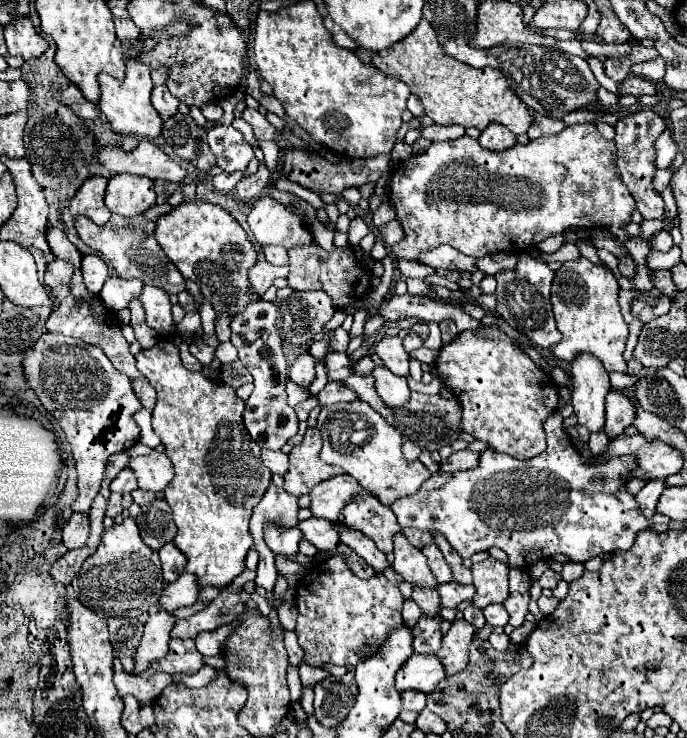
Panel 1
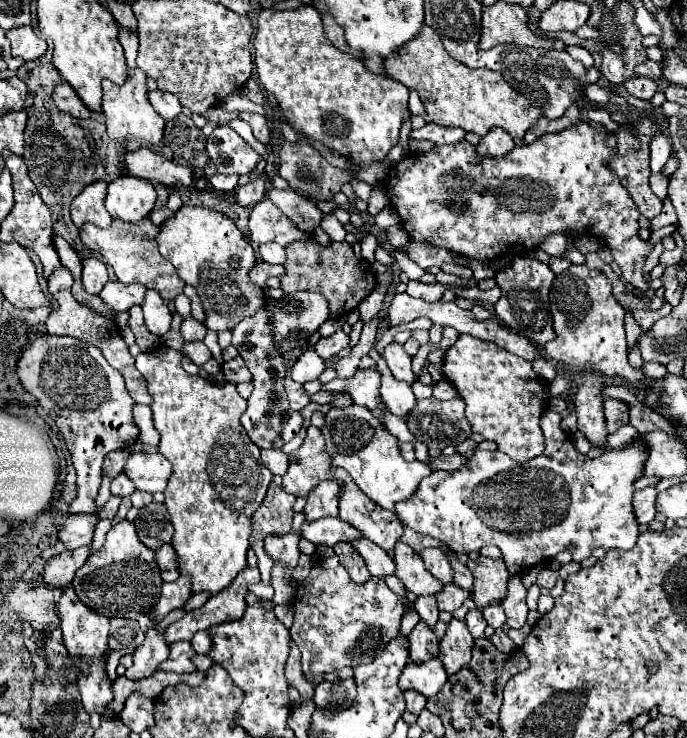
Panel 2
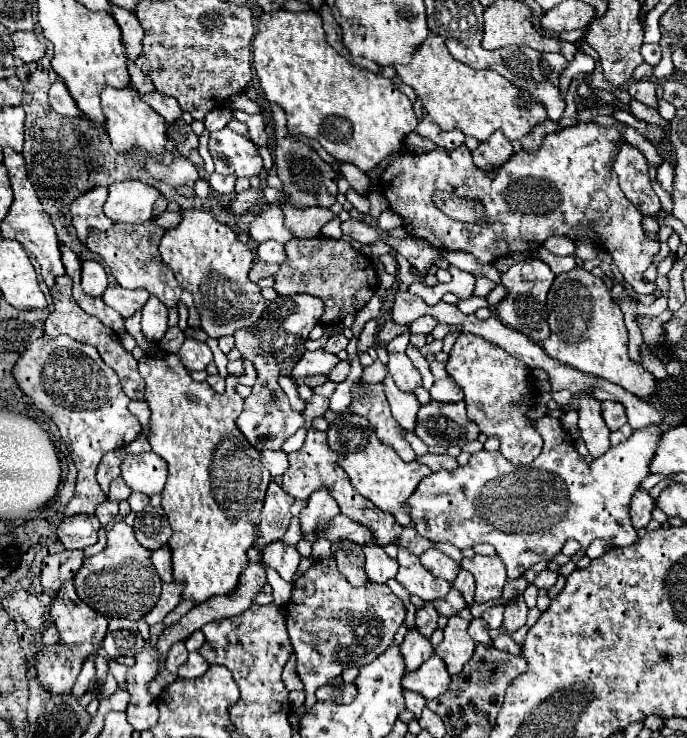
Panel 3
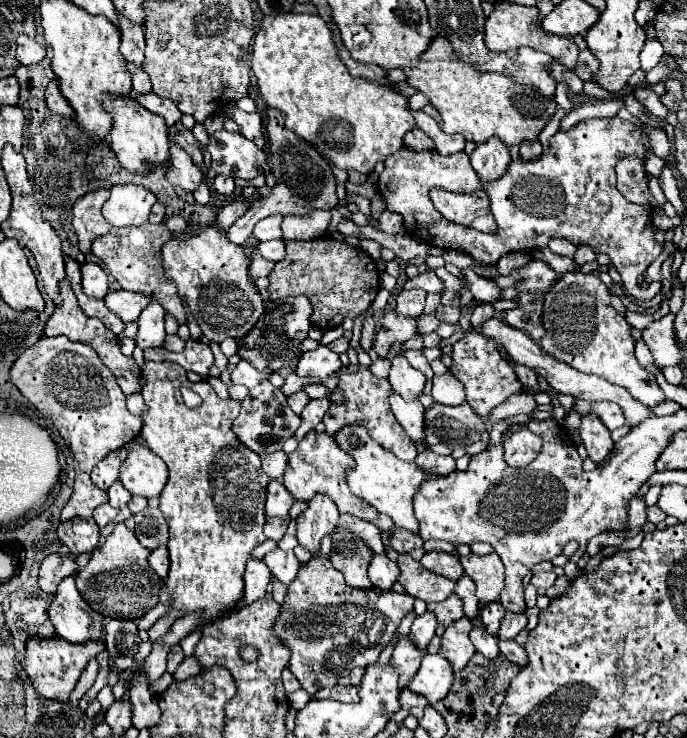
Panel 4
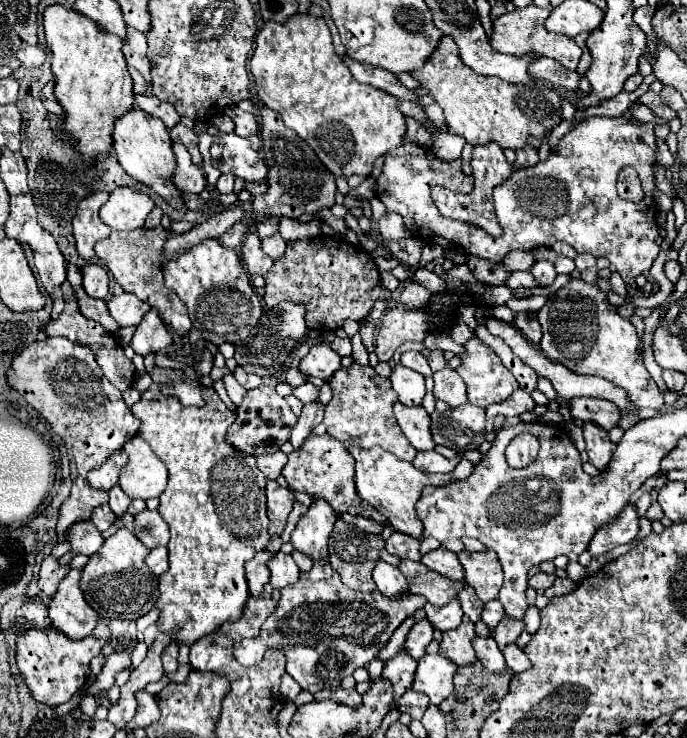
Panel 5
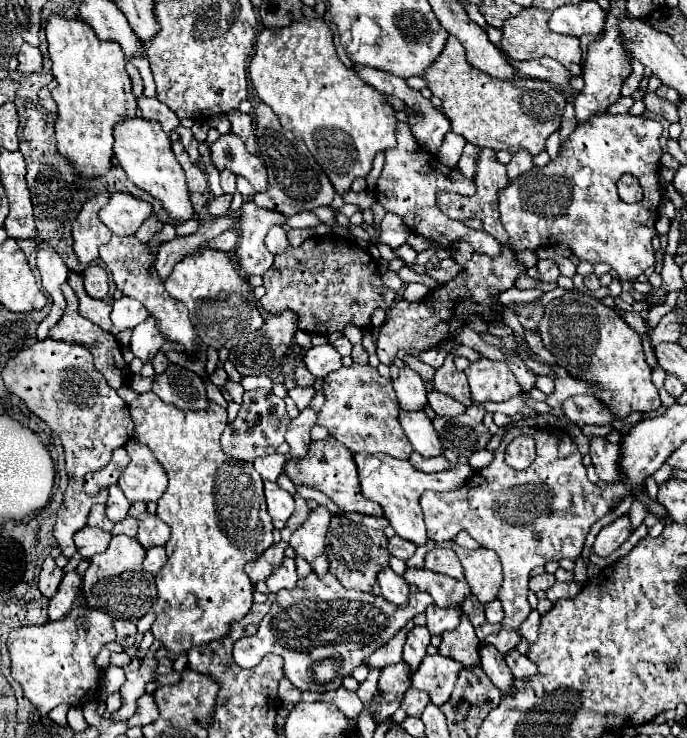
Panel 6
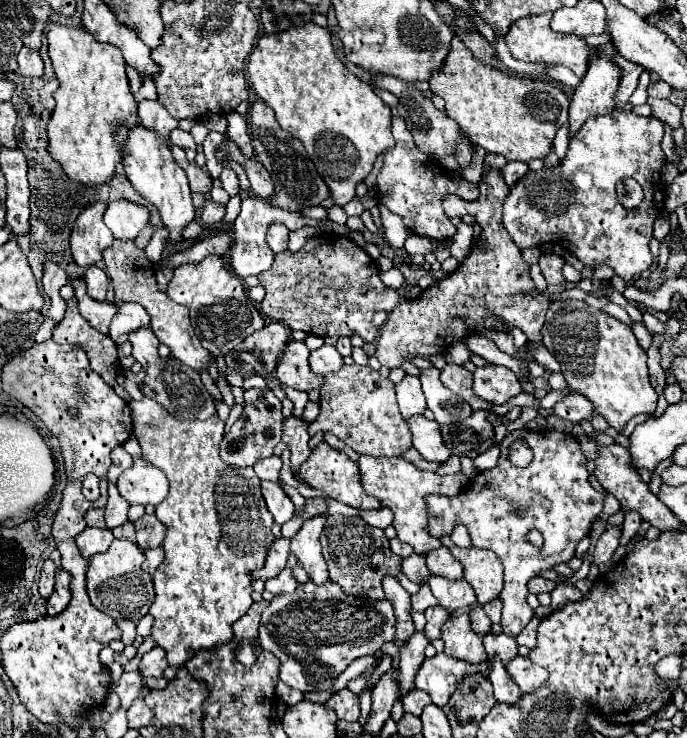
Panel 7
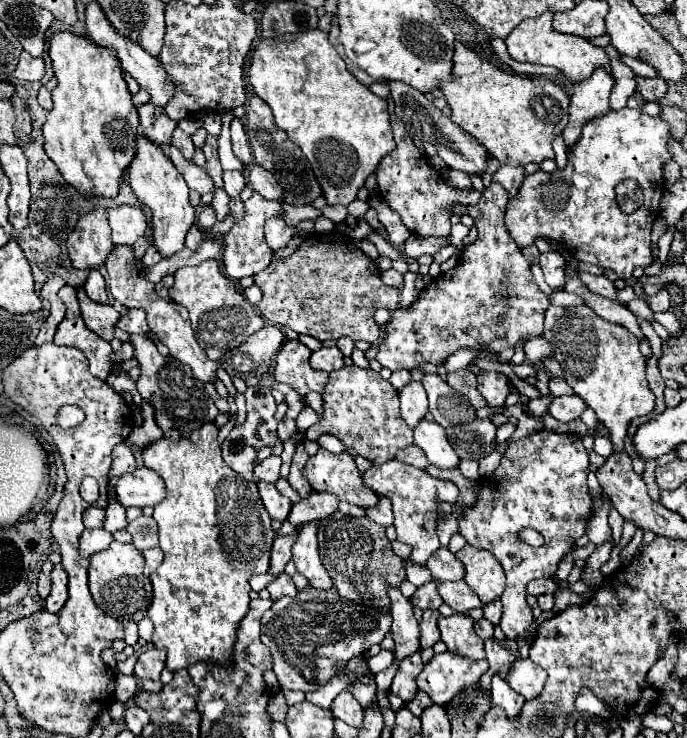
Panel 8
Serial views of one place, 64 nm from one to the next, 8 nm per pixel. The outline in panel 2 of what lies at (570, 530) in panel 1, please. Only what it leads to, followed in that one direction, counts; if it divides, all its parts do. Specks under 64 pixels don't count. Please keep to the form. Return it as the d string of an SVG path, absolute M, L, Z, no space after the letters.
M548 410L542 416L542 432L546 438L544 452L526 462L518 464L499 450L476 450L474 456L456 472L432 472L424 478L408 500L396 504L396 512L404 526L438 538L442 544L450 546L458 554L468 554L480 550L486 544L500 548L506 568L512 576L524 574L538 562L554 558L566 546L574 544L574 560L580 562L592 554L594 548L602 546L630 550L638 540L638 522L632 512L634 482L644 476L644 458L648 456L646 444L636 436L628 446L604 452L598 458L582 456L566 432L560 428L560 414Z

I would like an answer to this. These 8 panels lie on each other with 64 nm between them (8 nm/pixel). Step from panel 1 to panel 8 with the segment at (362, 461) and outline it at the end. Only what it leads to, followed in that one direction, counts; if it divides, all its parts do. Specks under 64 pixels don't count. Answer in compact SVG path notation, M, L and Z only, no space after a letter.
M390 460L388 466L372 464L372 468L362 476L364 484L370 486L378 496L386 496L392 500L394 506L394 528L398 534L398 540L408 544L412 548L410 562L424 566L426 560L441 547L438 534L436 534L436 520L438 520L438 504L440 502L456 502L458 500L458 488L450 480L440 480L428 476L424 470L402 464L398 460Z

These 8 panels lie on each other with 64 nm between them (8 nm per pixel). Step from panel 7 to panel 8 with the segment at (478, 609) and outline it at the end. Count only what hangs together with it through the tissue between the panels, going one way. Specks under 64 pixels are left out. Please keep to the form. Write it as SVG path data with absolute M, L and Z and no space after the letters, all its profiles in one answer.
M484 618L474 624L474 630L476 630L476 634L478 634L482 640L488 640L488 638L494 636L494 626L492 626L488 620L484 620Z

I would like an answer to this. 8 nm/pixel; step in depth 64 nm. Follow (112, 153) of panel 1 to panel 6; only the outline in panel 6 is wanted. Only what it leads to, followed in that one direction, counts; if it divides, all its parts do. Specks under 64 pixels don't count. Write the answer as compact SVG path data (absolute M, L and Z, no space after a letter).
M180 146L180 166L182 166L184 172L186 172L186 182L188 182L190 192L200 192L200 194L204 194L204 192L208 190L206 172L204 172L200 166L196 166L196 164L190 162L190 158L188 158L188 154L184 152L182 146Z

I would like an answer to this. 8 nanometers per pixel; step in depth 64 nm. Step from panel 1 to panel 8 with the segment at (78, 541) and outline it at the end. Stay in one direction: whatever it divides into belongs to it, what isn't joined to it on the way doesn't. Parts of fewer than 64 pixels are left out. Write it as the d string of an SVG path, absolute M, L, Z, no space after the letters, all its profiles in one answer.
M94 528L94 530L84 530L80 536L80 554L84 558L90 558L96 552L102 552L110 546L112 534L108 534L104 528Z

